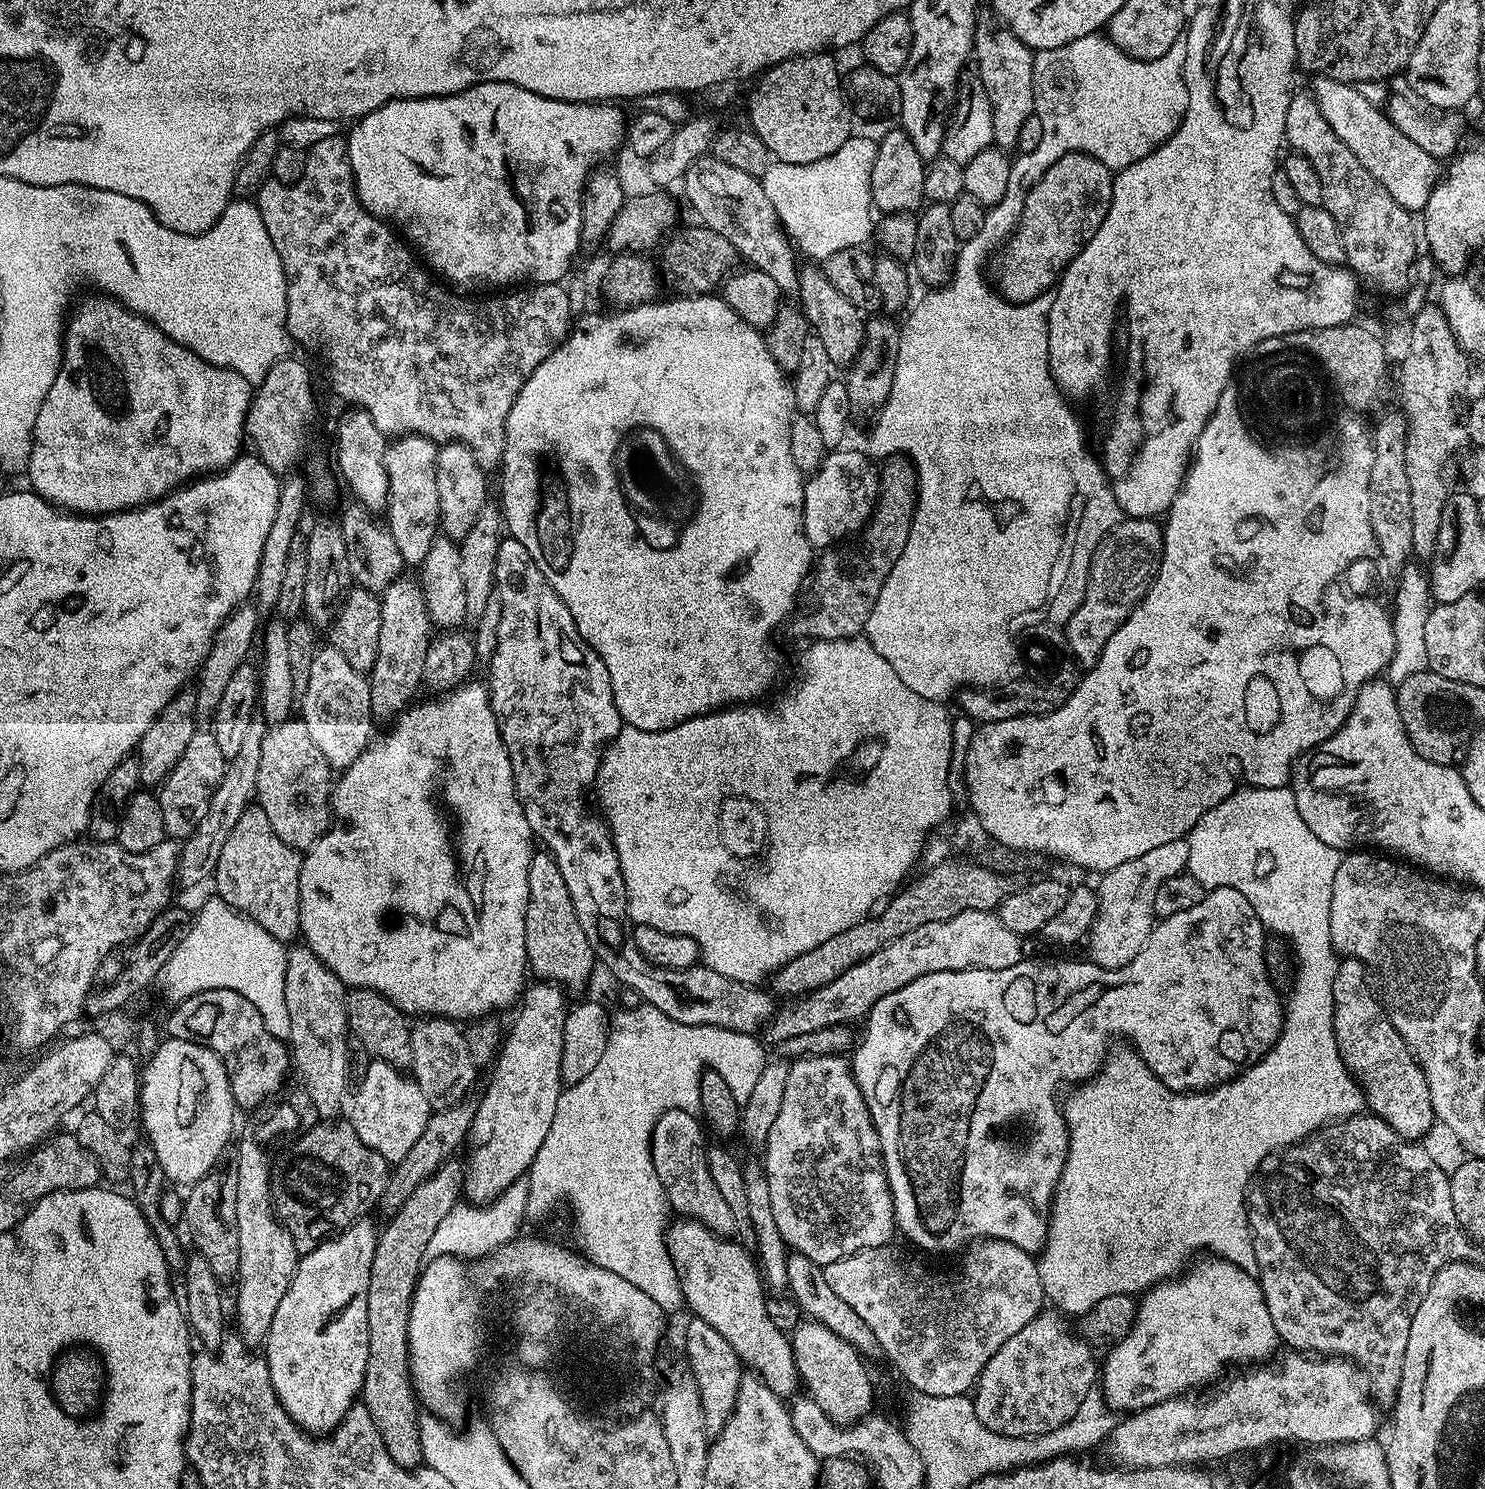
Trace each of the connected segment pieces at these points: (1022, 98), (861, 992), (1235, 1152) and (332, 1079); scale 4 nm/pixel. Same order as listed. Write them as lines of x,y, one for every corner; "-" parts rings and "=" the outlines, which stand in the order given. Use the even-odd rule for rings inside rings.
995,14
977,15
976,29
974,30
974,49
975,59
980,59
978,75
982,86
986,86
986,98
990,98
990,110
994,114
994,138
993,145
997,148
1012,150
1016,148
1018,134
1022,134
1022,125
1026,123
1026,118
1030,118
1036,110
1034,102
1034,55
1033,49
1027,48
1016,35
1009,29
1007,24
=
966,910
942,922
926,922
926,926
918,926
918,930
902,934
902,938
894,938
894,942
882,950
870,954
870,958
850,966
850,970
846,970
846,974
838,974
834,982
799,997
795,1002
785,1003
788,1004
785,1008
784,1005
777,1007
766,1025
767,1043
779,1046
786,1038
794,1038
810,1030
822,1030
835,1024
851,1025
852,1020
863,1021
869,1010
886,998
886,994
894,994
894,990
902,990
902,986
910,986
910,982
926,974
961,972
971,968
1006,970
1010,966
1018,966
1018,962
1026,958
1024,944
1025,937
1002,926
995,911
=
1241,786
1237,788
1234,794
1230,794
1230,798
1226,798
1222,802
1218,802
1218,806
1214,806
1210,810
1206,810
1206,814
1202,814
1202,818
1198,818
1198,822
1194,827
1188,831
1186,837
1190,856
1188,858
1187,871
1194,878
1198,878
1198,882
1202,882
1202,886
1206,890
1214,888
1233,888
1238,890
1238,894
1242,894
1242,898
1246,898
1246,902
1250,902
1250,906
1254,906
1254,914
1258,914
1260,923
1264,925
1265,929
1269,933
1277,932
1284,940
1289,940
1292,943
1291,951
1294,953
1294,967
1296,970
1296,981
1292,984
1292,991
1287,993
1286,1003
1284,1004
1284,1028
1280,1032
1280,1039
1276,1041
1275,1046
1272,1047
1272,1051
1268,1052
1258,1061
1257,1064
1250,1064
1235,1080
1229,1080
1227,1084
1221,1084
1220,1087
1211,1089
1206,1092
1193,1092
1191,1094
1186,1092
1175,1092
1170,1090
1156,1075
1154,1070
1150,1070
1150,1066
1146,1066
1144,1059
1139,1056
1135,1048
1131,1046
1125,1046
1125,1048
1113,1047
1111,1051
1107,1053
1106,1059
1103,1064
1100,1065
1099,1072
1090,1080
1083,1081
1079,1086
1073,1087
1072,1092
1068,1097
1063,1097
1062,1111
1064,1113
1064,1123
1068,1125
1068,1157
1065,1158
1064,1169
1060,1175
1060,1181
1056,1187
1056,1191
1052,1194
1052,1206
1050,1209
1050,1219
1048,1222
1048,1243
1044,1245
1042,1251
1038,1256
1038,1263
1040,1265
1040,1281
1042,1282
1042,1290
1044,1291
1044,1299
1049,1305
1060,1306
1056,1304
1077,1304
1080,1307
1081,1313
1089,1312
1098,1302
1102,1302
1102,1298
1110,1298
1114,1294
1122,1294
1127,1296
1129,1294
1143,1294
1148,1291
1149,1288
1156,1287
1157,1284
1163,1284
1164,1281
1170,1280
1181,1275
1182,1269
1193,1259
1192,1252
1196,1252
1200,1247
1205,1248
1205,1253
1218,1256
1222,1260
1229,1260
1231,1264
1236,1264
1240,1268
1252,1270
1256,1268
1256,1255
1254,1254
1254,1246
1252,1245
1252,1231
1248,1225
1248,1206
1246,1203
1246,1197
1248,1189
1260,1167
1269,1156
1285,1149
1289,1144
1299,1144
1301,1140
1312,1135
1313,1132
1319,1132
1321,1128
1341,1120
1347,1120
1349,1116
1358,1116
1365,1111
1366,1105
1364,1102
1364,1092
1356,1083
1355,1076
1349,1072
1348,1067
1344,1065
1344,1059
1340,1057
1340,1051
1338,1050
1338,1042
1336,1041
1336,1035
1334,1034
1334,974
1338,974
1338,966
1340,960
1338,959
1338,953
1334,945
1332,945
1332,938
1330,936
1330,894
1332,893
1332,887
1334,886
1334,874
1338,874
1338,866
1340,865
1342,856
1339,851
1330,846
1326,846
1326,842
1322,842
1322,838
1318,838
1310,831
1310,826
1306,826
1306,822
1302,822
1302,814
1298,814
1298,802
1296,801
1296,794
1292,791
1291,787
1285,786
1283,788
1249,788
1247,786
=
306,946
288,948
286,958
286,1010
290,1010
290,1034
286,1041
290,1049
290,1060
300,1072
304,1072
304,1088
308,1091
307,1103
318,1110
320,1120
332,1122
337,1119
344,1095
350,1092
348,1057
350,1055
350,1033
348,1030
348,992
345,984
328,969

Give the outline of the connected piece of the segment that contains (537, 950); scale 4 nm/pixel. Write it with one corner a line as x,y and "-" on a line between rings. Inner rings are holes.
546,852
532,855
530,871
527,874
530,894
526,910
526,950
529,971
537,979
554,983
565,991
582,990
596,968
596,959
582,926
578,923
566,882
557,863

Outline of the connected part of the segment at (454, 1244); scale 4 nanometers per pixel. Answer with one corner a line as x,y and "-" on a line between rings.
521,1178
515,1180
503,1194
495,1200
477,1206
471,1202
458,1202
446,1218
442,1218
438,1230
434,1230
434,1238
430,1238
428,1256
454,1256
457,1258
483,1258
499,1249
505,1242
517,1239
516,1231
520,1223
526,1220
528,1181

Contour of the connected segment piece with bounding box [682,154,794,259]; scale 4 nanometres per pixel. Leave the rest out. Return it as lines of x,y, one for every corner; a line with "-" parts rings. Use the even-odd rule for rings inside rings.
706,155
695,160
682,177
684,194
705,227
727,238
737,255
746,258
788,258
793,245
780,227
777,212
759,177
743,173
720,159

